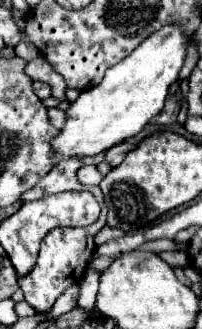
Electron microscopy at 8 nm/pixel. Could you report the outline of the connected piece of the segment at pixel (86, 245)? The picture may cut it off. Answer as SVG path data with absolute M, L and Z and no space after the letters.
M96 194L96 200L102 204L100 218L86 228L56 228L44 236L40 242L40 254L36 266L28 272L28 276L20 278L18 284L26 296L26 302L36 310L36 312L46 312L52 308L56 298L74 282L80 282L90 266L90 260L94 256L96 244L94 244L94 234L106 224L106 208L104 208L104 198L102 194Z

